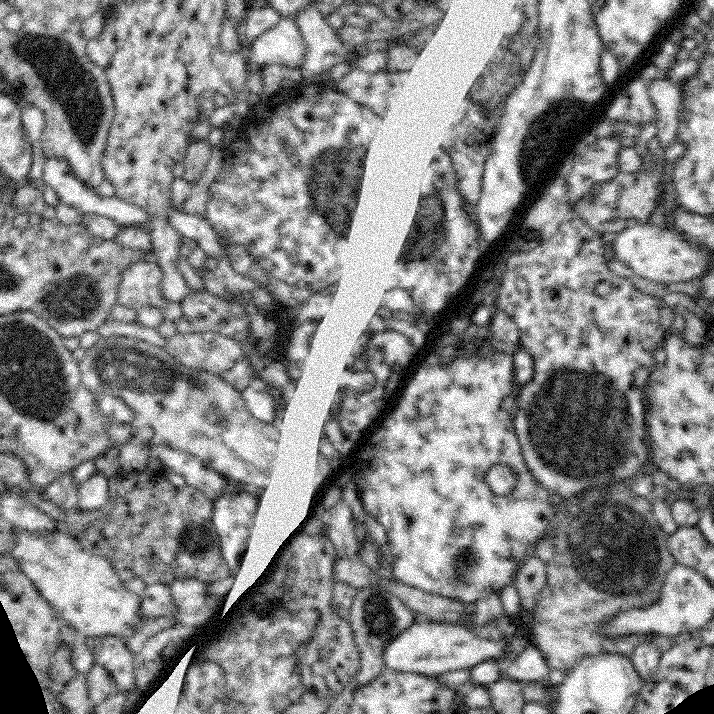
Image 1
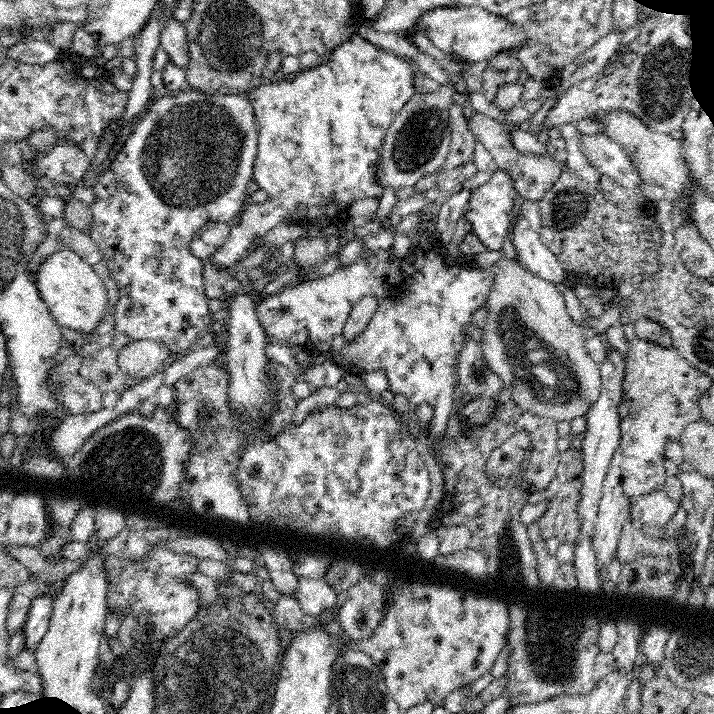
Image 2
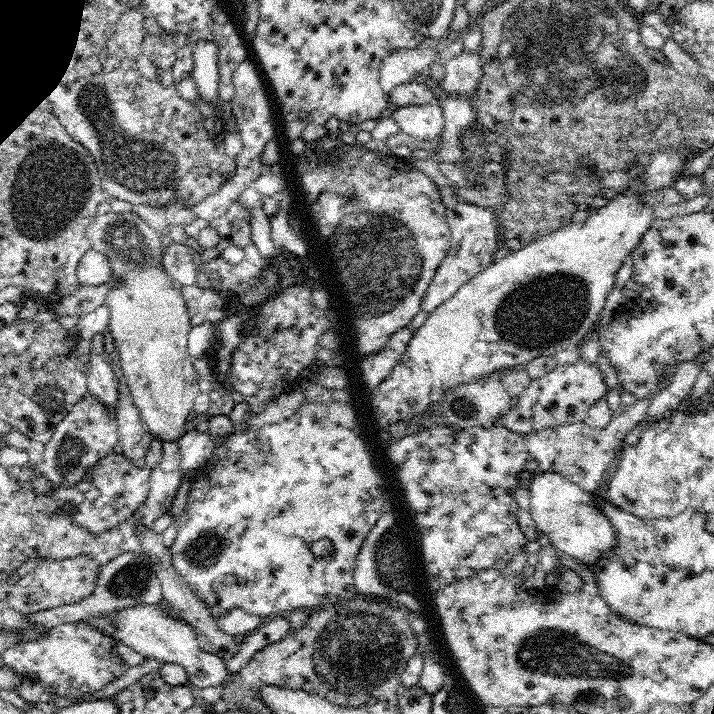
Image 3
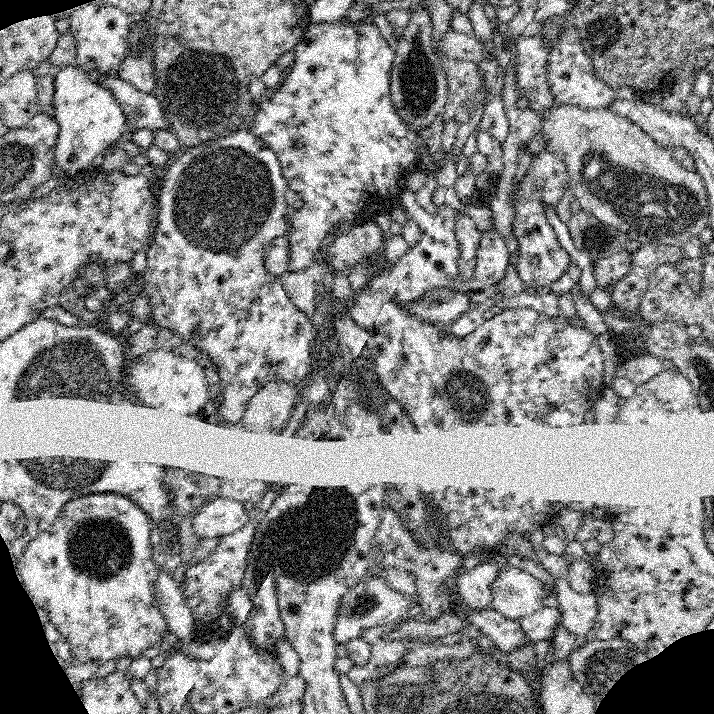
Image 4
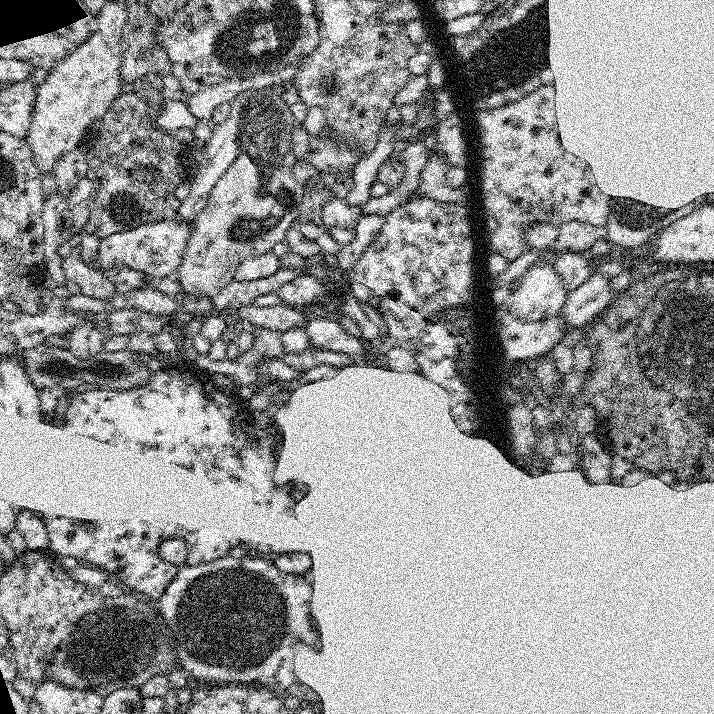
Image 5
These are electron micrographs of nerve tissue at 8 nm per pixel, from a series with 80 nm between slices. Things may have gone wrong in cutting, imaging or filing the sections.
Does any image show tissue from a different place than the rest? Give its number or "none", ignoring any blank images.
none

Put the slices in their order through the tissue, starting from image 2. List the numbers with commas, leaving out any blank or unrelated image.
2, 4, 5, 1, 3

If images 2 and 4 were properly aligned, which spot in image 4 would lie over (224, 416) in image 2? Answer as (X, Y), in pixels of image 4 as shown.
(388, 392)

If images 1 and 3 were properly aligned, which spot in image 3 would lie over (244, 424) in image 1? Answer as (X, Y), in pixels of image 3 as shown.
(171, 347)

